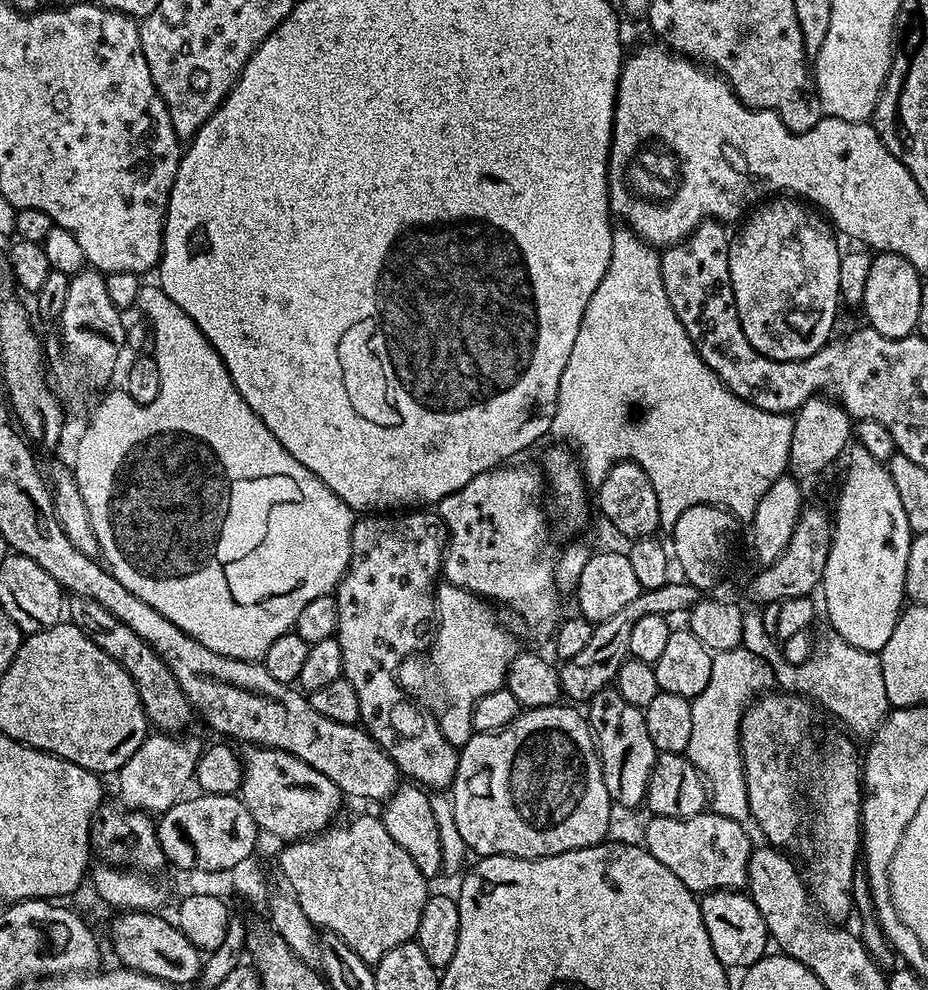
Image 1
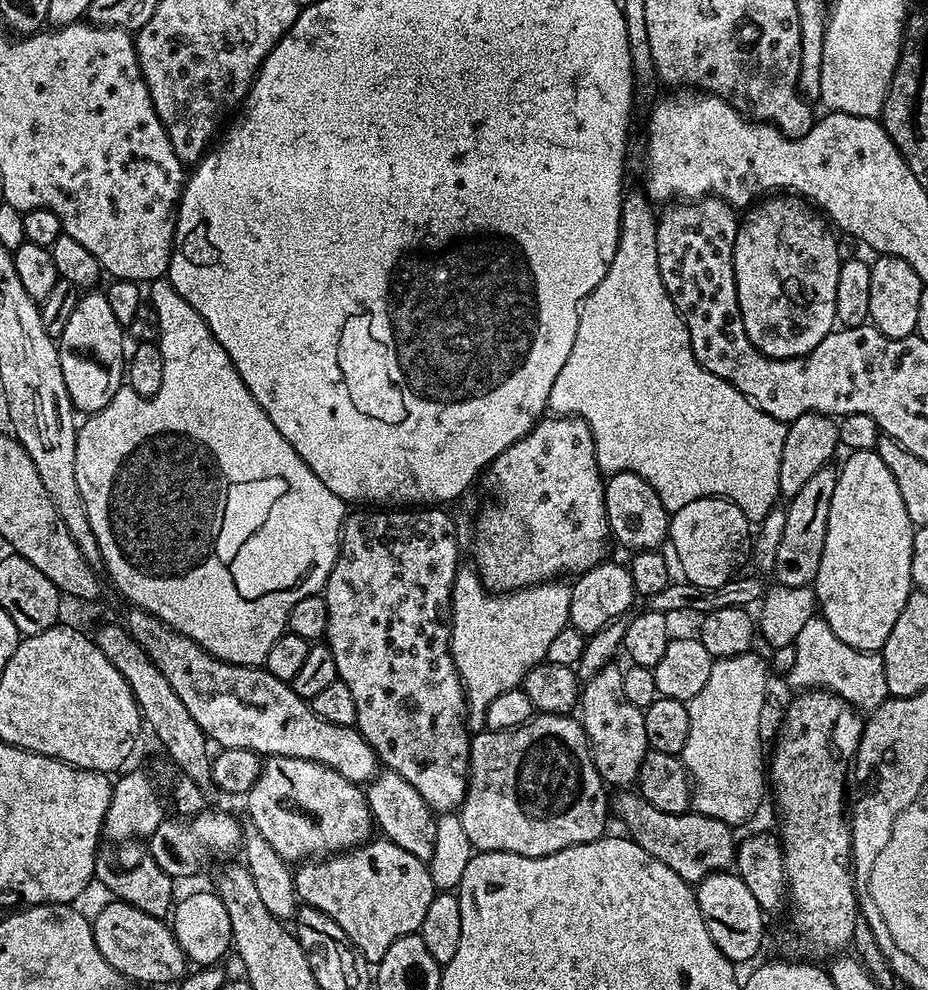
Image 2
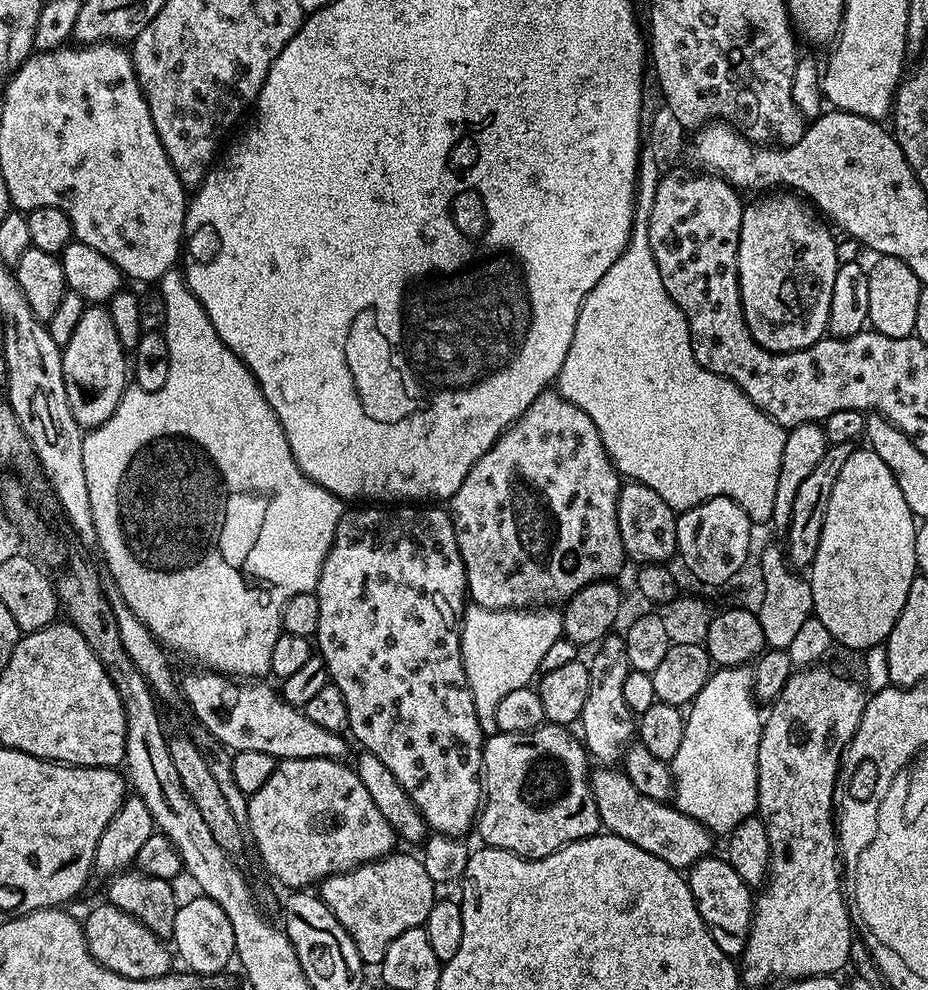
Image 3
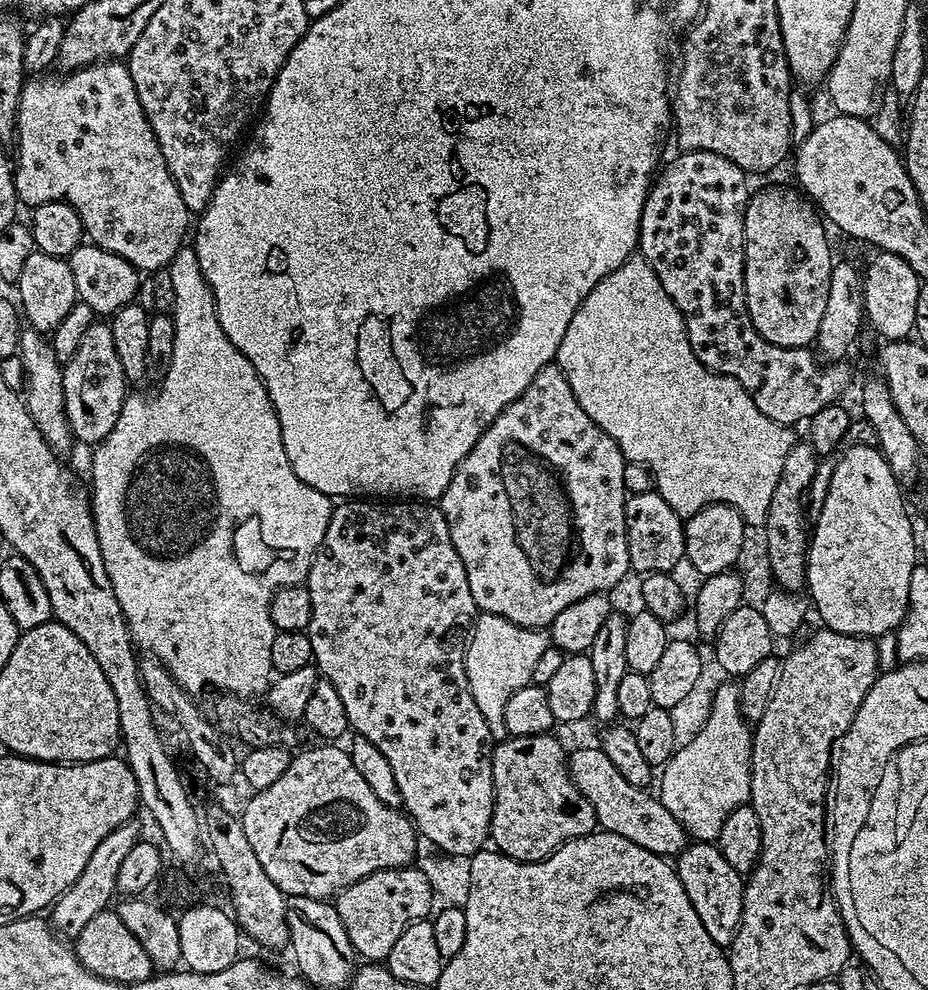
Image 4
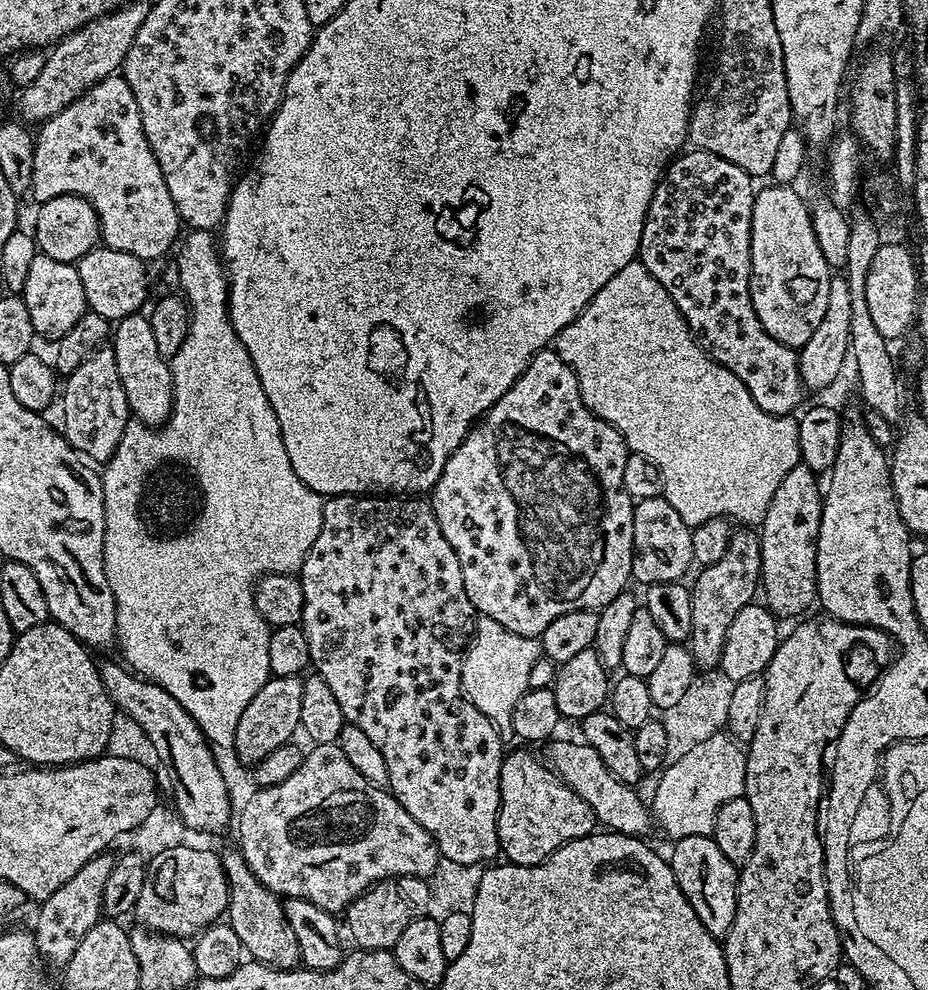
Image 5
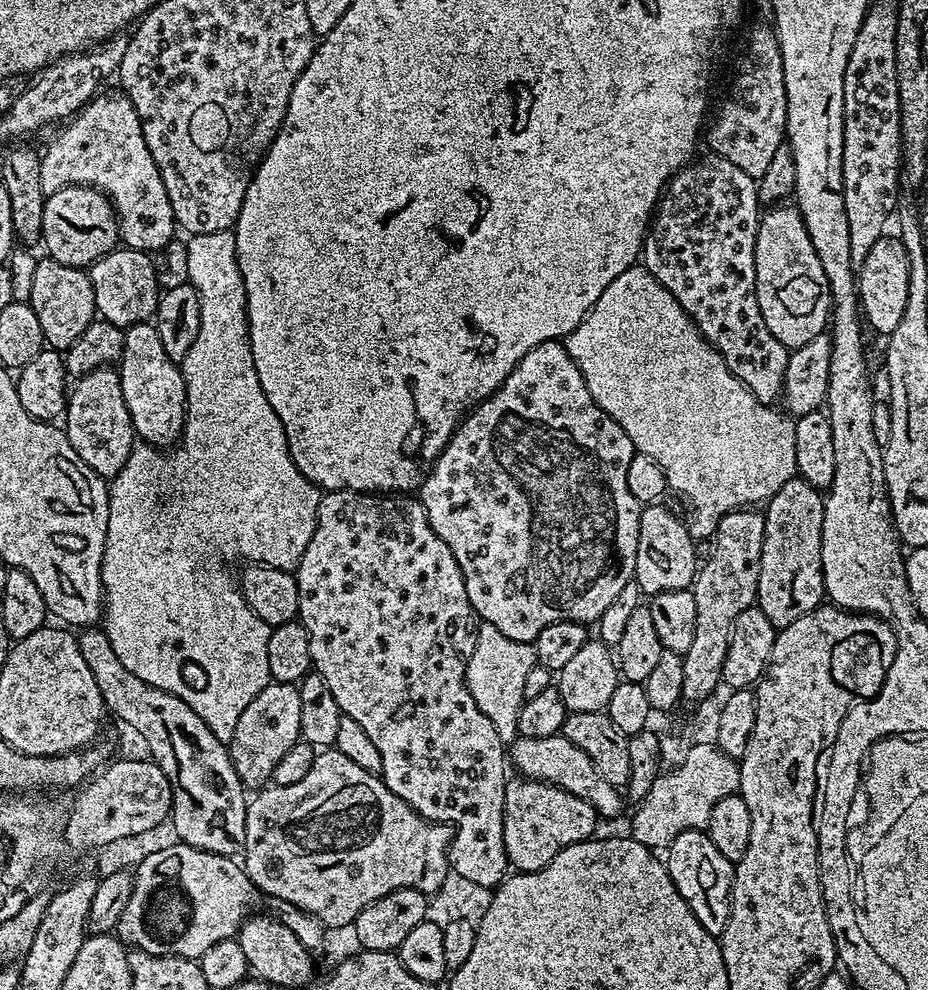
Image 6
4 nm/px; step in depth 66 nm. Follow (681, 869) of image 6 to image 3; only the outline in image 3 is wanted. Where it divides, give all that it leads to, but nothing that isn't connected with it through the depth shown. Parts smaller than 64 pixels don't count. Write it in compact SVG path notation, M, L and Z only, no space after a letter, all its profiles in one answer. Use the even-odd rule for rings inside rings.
M716 854L703 856L697 864L687 869L688 889L698 906L698 914L702 914L702 922L710 930L714 942L718 942L718 950L722 950L733 958L743 957L744 947L752 925L753 889L728 865L727 859L716 857Z

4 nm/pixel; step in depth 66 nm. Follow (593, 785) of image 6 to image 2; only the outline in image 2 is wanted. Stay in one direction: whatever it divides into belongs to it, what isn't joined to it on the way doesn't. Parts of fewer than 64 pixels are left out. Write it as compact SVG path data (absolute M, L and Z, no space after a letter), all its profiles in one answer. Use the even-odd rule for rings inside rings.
M624 790L619 794L621 796L614 800L614 812L620 815L621 822L628 827L627 835L638 846L642 846L646 854L654 854L658 862L666 862L666 866L670 866L678 878L695 886L711 872L722 872L733 867L738 840L732 837L734 832L731 827L693 810L682 814L666 814L666 810L650 806L650 802L632 790Z

